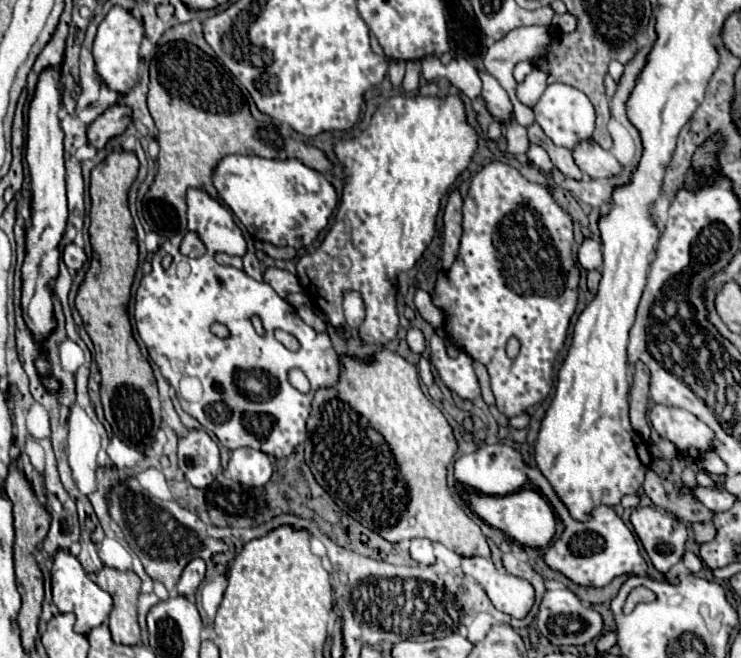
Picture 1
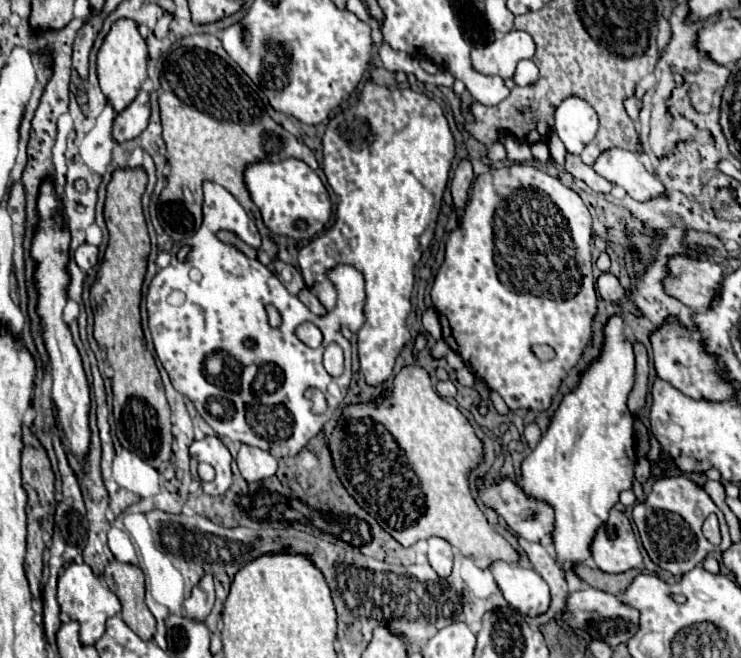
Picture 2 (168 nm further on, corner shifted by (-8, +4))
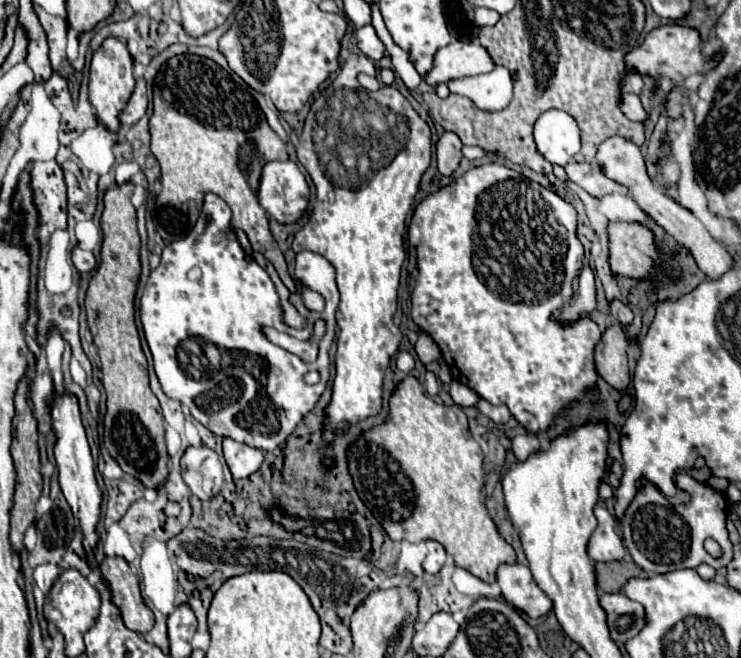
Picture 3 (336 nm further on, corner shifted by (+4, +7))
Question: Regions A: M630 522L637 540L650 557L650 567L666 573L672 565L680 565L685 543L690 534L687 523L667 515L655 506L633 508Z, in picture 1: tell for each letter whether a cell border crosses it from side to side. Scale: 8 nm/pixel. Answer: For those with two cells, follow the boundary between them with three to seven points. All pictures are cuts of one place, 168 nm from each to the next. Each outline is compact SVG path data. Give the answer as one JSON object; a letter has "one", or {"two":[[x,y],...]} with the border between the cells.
{"A":"one"}

